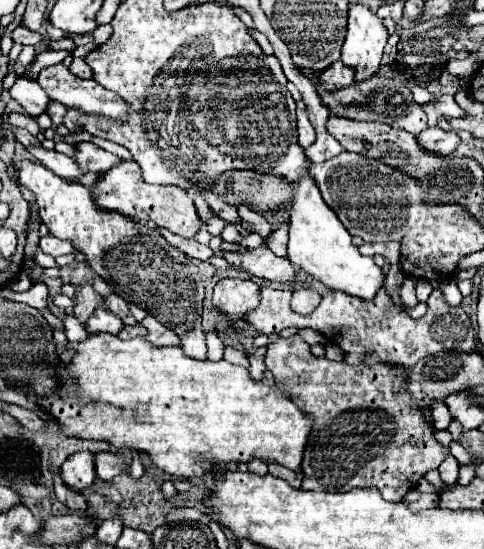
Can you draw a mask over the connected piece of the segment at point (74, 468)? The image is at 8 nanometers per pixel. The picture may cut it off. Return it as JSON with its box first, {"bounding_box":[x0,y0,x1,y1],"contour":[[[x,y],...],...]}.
{"bounding_box":[60,451,96,491],"contour":[[[78,451],[78,453],[70,455],[70,459],[66,459],[62,463],[60,471],[62,471],[64,483],[68,483],[68,487],[74,487],[74,491],[88,489],[96,479],[96,475],[94,475],[94,453]]]}

